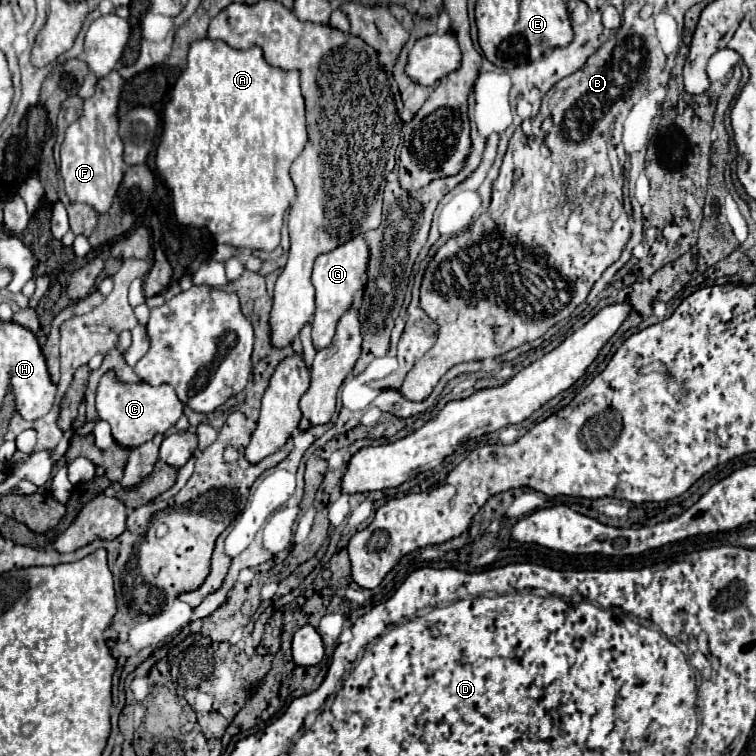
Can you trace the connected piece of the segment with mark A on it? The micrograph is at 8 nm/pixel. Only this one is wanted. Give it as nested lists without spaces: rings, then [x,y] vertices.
[[[200,39],[190,45],[188,67],[176,81],[164,109],[164,129],[156,149],[156,169],[168,183],[178,223],[206,227],[216,243],[274,251],[286,209],[294,197],[290,165],[306,147],[300,73],[266,63],[260,47],[234,49],[224,41]]]

